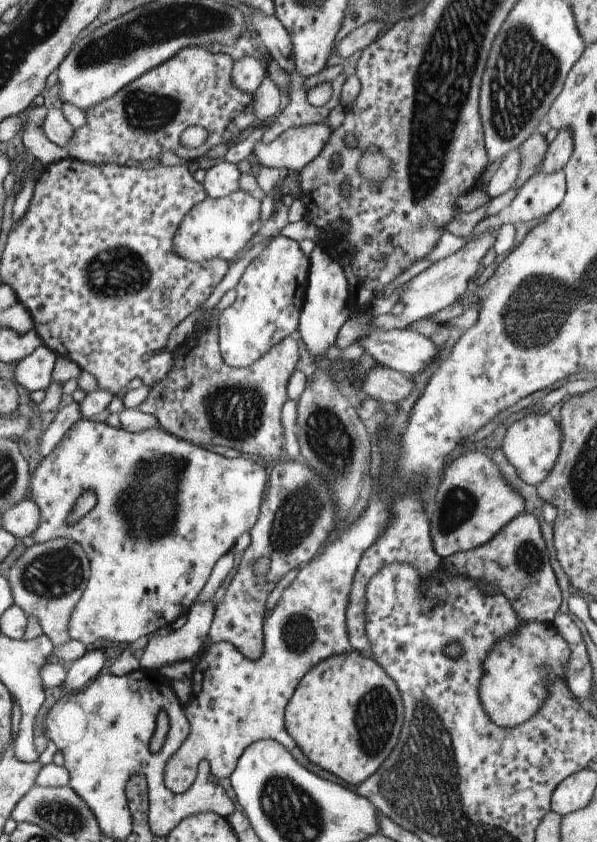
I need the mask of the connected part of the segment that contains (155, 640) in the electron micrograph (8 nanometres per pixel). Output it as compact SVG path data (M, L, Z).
M212 600L203 603L192 603L186 613L185 624L176 630L169 631L166 636L151 634L148 642L143 648L142 656L138 660L141 670L155 671L164 666L193 659L201 650L206 641L207 631L210 627L210 622L213 616L213 607L215 606Z

